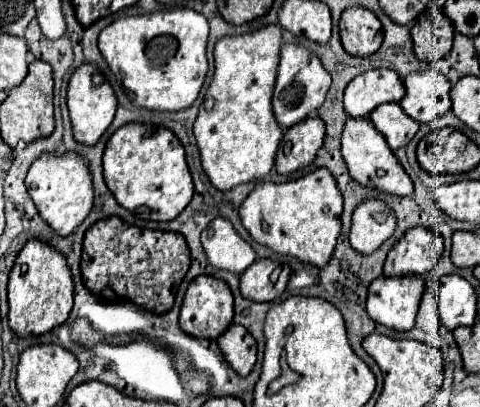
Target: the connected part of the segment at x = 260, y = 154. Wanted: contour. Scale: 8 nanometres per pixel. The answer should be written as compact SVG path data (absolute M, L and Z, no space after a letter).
M267 26L243 36L221 38L215 44L215 74L205 92L205 100L193 124L193 134L197 140L197 148L201 154L201 166L209 176L211 184L221 190L233 190L239 184L261 180L269 174L275 164L275 152L281 142L281 128L273 118L271 112L271 94L277 76L279 64L279 50L281 50L281 28Z

